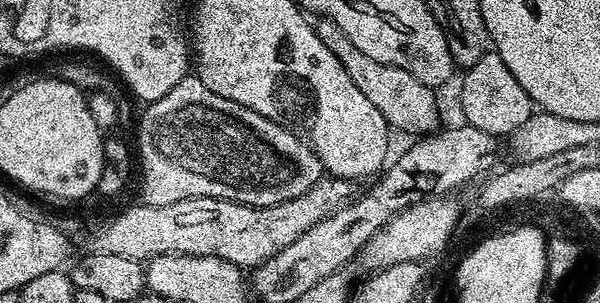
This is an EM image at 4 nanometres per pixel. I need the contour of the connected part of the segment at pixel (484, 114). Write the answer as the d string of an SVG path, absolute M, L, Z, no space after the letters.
M491 49L486 52L476 65L465 68L462 79L462 88L458 91L458 99L462 102L462 115L467 124L476 129L484 129L484 133L495 137L513 136L524 121L534 114L535 104L530 102L528 93L524 93L520 81L508 70L508 65L504 65L504 60L498 56L497 51Z

